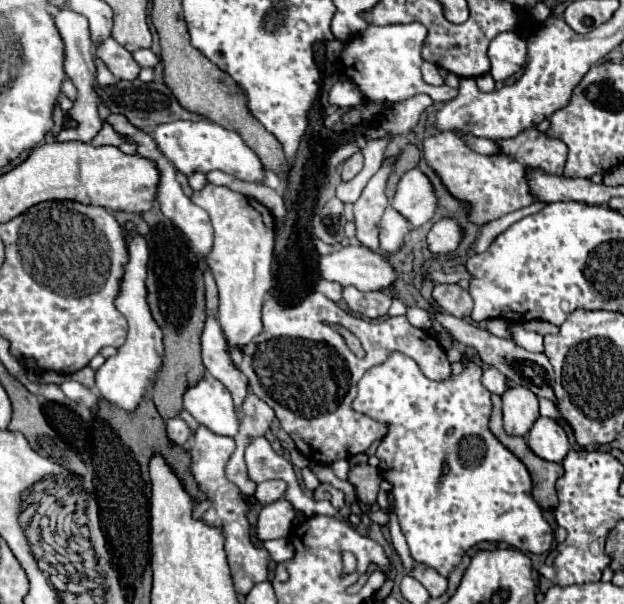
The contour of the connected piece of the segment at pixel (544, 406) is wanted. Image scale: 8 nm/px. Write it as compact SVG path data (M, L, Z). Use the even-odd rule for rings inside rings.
M538 398L539 400L539 413L541 416L550 417L559 421L563 421L568 424L566 420L559 414L556 406L549 400L545 398Z

